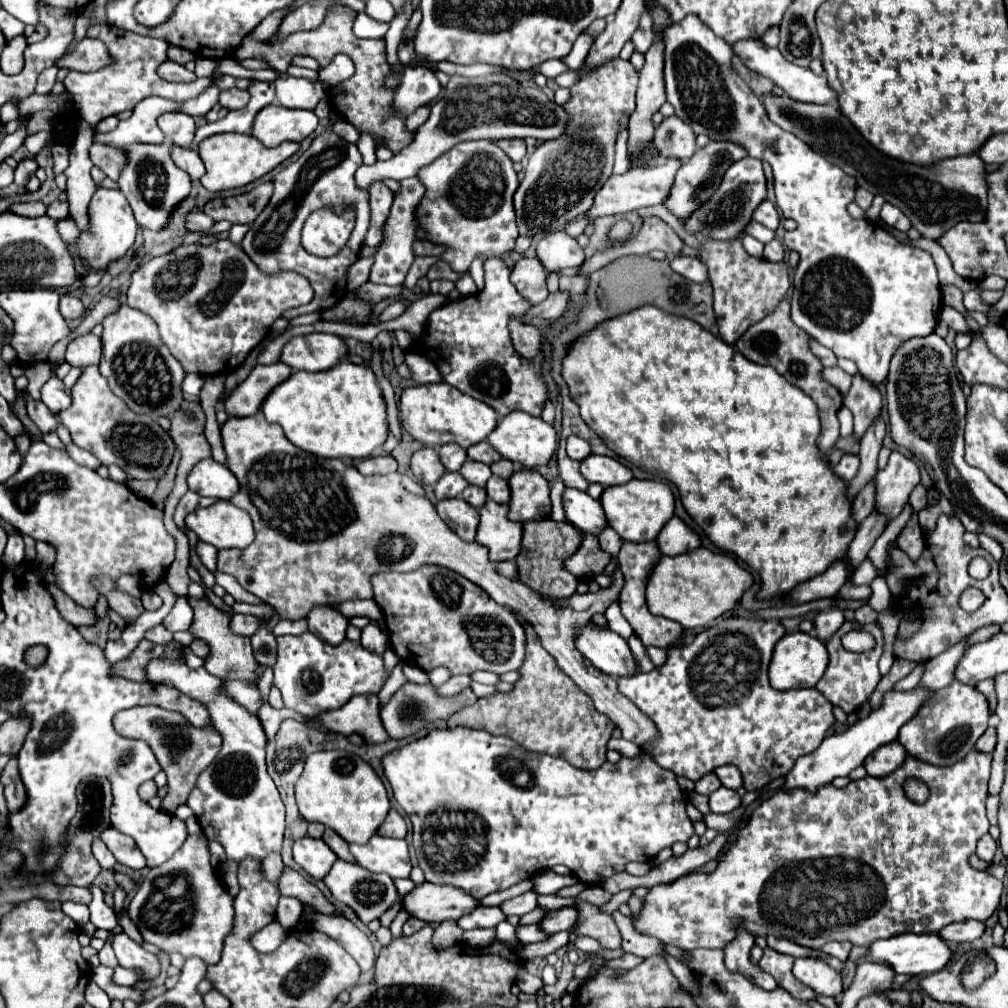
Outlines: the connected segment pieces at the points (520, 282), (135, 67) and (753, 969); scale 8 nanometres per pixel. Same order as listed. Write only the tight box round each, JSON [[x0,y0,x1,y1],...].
[[511,258,549,306],[65,24,213,129],[723,928,777,990]]

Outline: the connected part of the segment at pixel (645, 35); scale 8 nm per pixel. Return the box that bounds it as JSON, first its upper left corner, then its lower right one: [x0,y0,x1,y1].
[631,14,657,54]

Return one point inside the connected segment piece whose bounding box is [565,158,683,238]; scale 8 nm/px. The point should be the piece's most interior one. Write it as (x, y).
(636, 188)

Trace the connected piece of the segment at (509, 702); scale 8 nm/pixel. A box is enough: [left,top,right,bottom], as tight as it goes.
[447,622,615,768]

